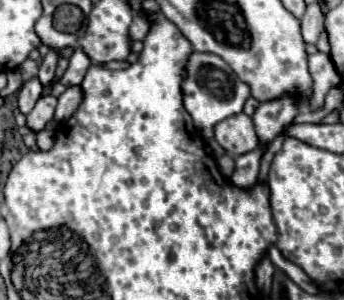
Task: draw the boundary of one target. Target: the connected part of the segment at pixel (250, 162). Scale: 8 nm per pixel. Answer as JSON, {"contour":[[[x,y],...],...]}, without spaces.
{"contour":[[[263,143],[257,149],[253,149],[253,151],[237,157],[237,161],[235,161],[235,173],[231,175],[231,181],[237,187],[249,189],[249,187],[255,185],[257,173],[259,173],[259,165],[261,165],[261,157],[263,157],[265,151],[267,151],[267,143]]]}

